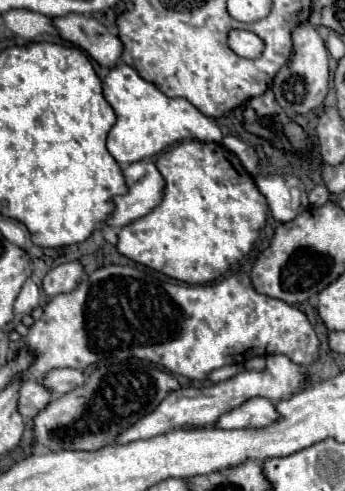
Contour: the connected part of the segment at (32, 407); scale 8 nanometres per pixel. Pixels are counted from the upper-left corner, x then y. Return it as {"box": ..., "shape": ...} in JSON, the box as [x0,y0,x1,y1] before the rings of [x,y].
{"box":[18,380,52,418],"shape":[[[26,380],[20,388],[20,400],[18,400],[18,410],[22,412],[24,418],[34,418],[40,410],[48,406],[52,400],[52,392],[36,380]]]}

